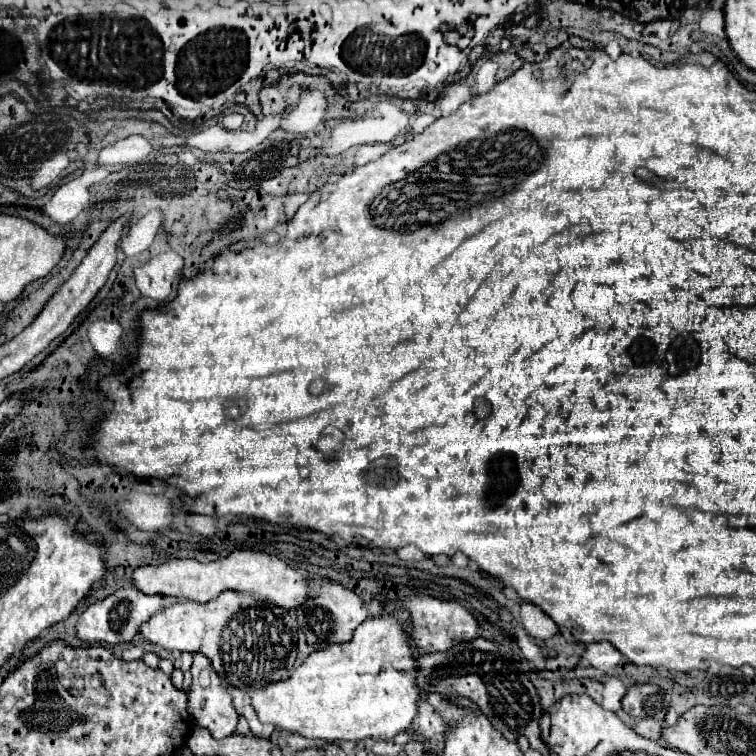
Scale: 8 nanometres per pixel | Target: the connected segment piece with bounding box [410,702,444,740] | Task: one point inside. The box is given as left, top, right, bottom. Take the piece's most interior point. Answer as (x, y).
(428, 724)

